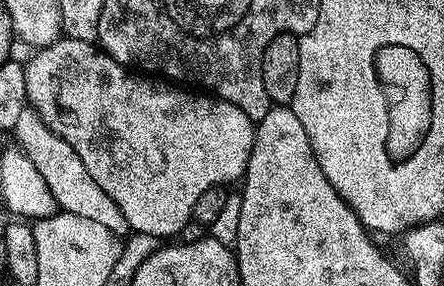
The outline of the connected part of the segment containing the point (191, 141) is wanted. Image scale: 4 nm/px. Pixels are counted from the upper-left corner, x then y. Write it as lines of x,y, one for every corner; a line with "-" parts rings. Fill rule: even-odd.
61,37
33,55
36,56
27,60
24,68
31,110
39,113
49,129
82,157
86,173
114,201
133,232
171,240
176,237
171,235
192,223
194,204
206,189
239,184
247,175
250,153
256,144
256,123
238,105
208,93
187,95
187,90
171,82
133,73
101,51
96,43

